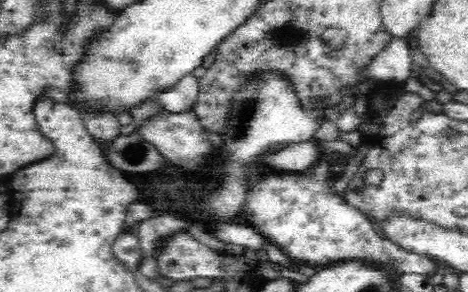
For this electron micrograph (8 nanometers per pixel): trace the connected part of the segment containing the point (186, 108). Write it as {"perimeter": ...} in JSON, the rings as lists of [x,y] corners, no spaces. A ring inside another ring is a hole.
{"perimeter":[[[190,74],[183,77],[174,87],[164,90],[164,93],[159,93],[154,100],[168,113],[185,114],[193,111],[198,95],[198,81]]]}

